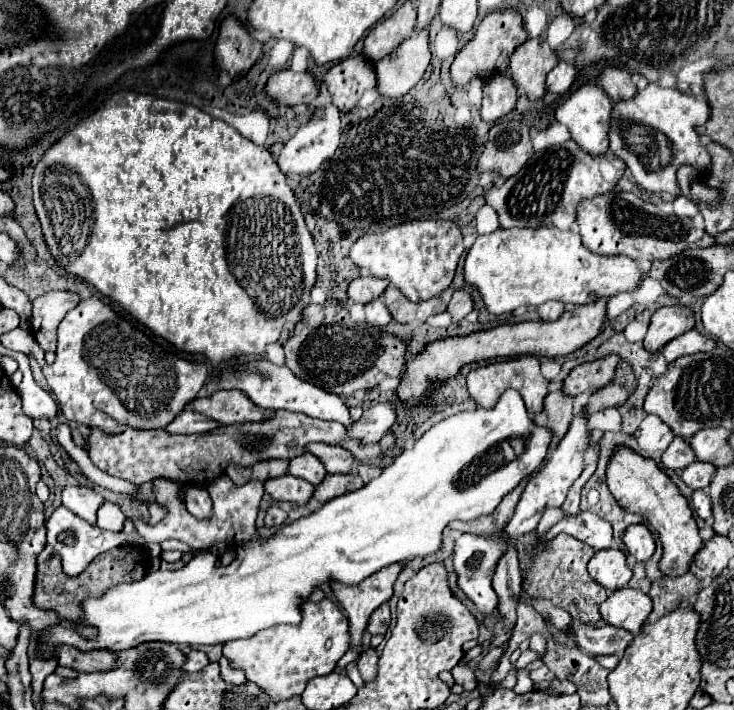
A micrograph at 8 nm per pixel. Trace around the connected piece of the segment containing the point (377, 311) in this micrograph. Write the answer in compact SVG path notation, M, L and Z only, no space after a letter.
M380 298L366 304L366 322L372 326L388 326L392 322L392 314Z

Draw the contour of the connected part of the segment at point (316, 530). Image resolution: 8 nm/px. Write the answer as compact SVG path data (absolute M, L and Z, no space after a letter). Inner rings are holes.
M506 390L490 410L476 408L434 424L412 448L396 456L378 478L370 480L360 490L328 500L312 514L284 524L284 528L270 538L240 542L236 558L228 566L216 564L215 556L198 554L180 570L168 570L162 566L148 572L138 582L120 584L118 588L110 588L102 598L86 600L82 606L82 622L98 626L98 638L86 640L76 636L74 628L58 624L42 634L42 656L50 656L50 652L60 644L70 644L80 650L102 648L112 652L132 648L146 640L188 646L226 644L238 638L252 638L260 630L278 624L298 624L302 620L302 604L306 604L310 594L322 584L342 582L346 586L356 586L390 564L408 564L414 558L434 554L440 550L442 532L452 520L474 520L492 514L500 500L542 464L548 444L550 432L530 420L522 396L516 390ZM514 438L524 440L522 454L516 454L510 446L510 440Z

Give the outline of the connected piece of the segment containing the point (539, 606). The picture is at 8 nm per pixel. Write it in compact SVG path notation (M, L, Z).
M522 594L520 600L522 600L522 598L528 598L528 602L534 606L534 610L540 612L546 620L550 620L556 628L560 628L560 630L566 630L566 628L568 628L568 624L570 624L570 614L564 612L562 608L554 608L552 604L546 604L546 600L534 600L534 598L526 596L526 594Z

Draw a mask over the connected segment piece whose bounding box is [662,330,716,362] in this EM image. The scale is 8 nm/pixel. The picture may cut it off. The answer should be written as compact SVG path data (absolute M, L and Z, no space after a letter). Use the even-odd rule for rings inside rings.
M688 330L684 336L678 336L670 344L666 344L662 354L666 356L668 362L674 362L680 356L688 356L688 354L696 354L696 352L712 352L714 348L716 348L716 342L712 338L702 336L696 330Z

